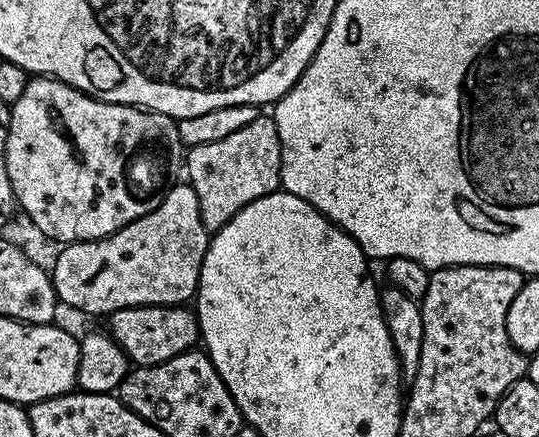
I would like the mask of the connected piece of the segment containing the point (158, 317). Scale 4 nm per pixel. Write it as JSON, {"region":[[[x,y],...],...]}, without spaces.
{"region":[[[187,305],[178,306],[131,306],[125,310],[115,310],[107,319],[107,333],[119,346],[128,353],[129,363],[141,366],[157,366],[182,352],[193,349],[200,338],[200,325],[196,322],[196,315]]]}

